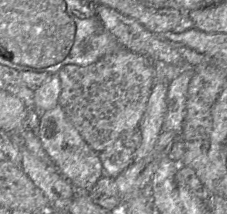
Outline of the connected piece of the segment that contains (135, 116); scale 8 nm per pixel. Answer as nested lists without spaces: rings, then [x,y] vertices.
[[[125,47],[87,66],[66,65],[56,75],[61,82],[59,105],[97,153],[110,147],[122,133],[139,127],[155,84],[152,61]]]

